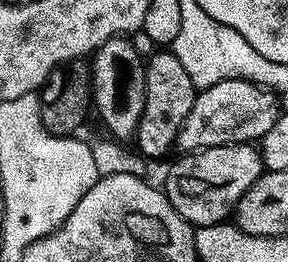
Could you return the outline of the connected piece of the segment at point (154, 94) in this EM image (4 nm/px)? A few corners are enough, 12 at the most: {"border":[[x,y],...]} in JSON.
{"border":[[171,50],[147,57],[134,135],[144,157],[167,157],[197,88]]}

